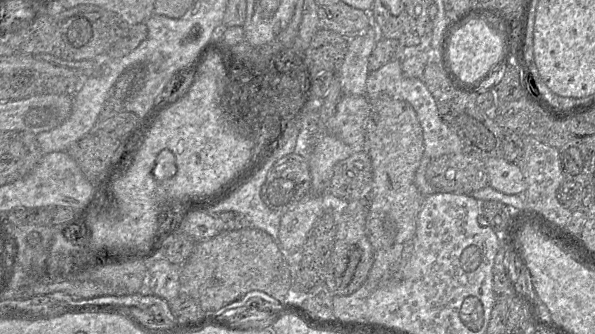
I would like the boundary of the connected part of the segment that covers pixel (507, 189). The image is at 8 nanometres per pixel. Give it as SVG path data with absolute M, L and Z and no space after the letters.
M488 158L485 166L492 188L507 195L525 193L527 183L519 165L504 158Z

